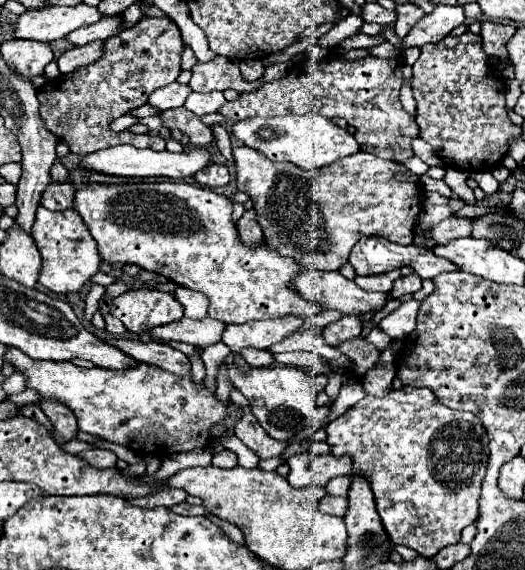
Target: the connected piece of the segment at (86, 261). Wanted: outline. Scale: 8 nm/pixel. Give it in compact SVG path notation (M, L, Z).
M40 207L36 211L32 237L42 255L38 283L42 287L46 287L48 291L52 291L56 295L78 291L92 275L98 273L98 265L102 259L98 255L96 241L90 235L84 221L80 221L80 215L74 209L68 209L68 213L60 213L60 211L48 211L48 209Z

